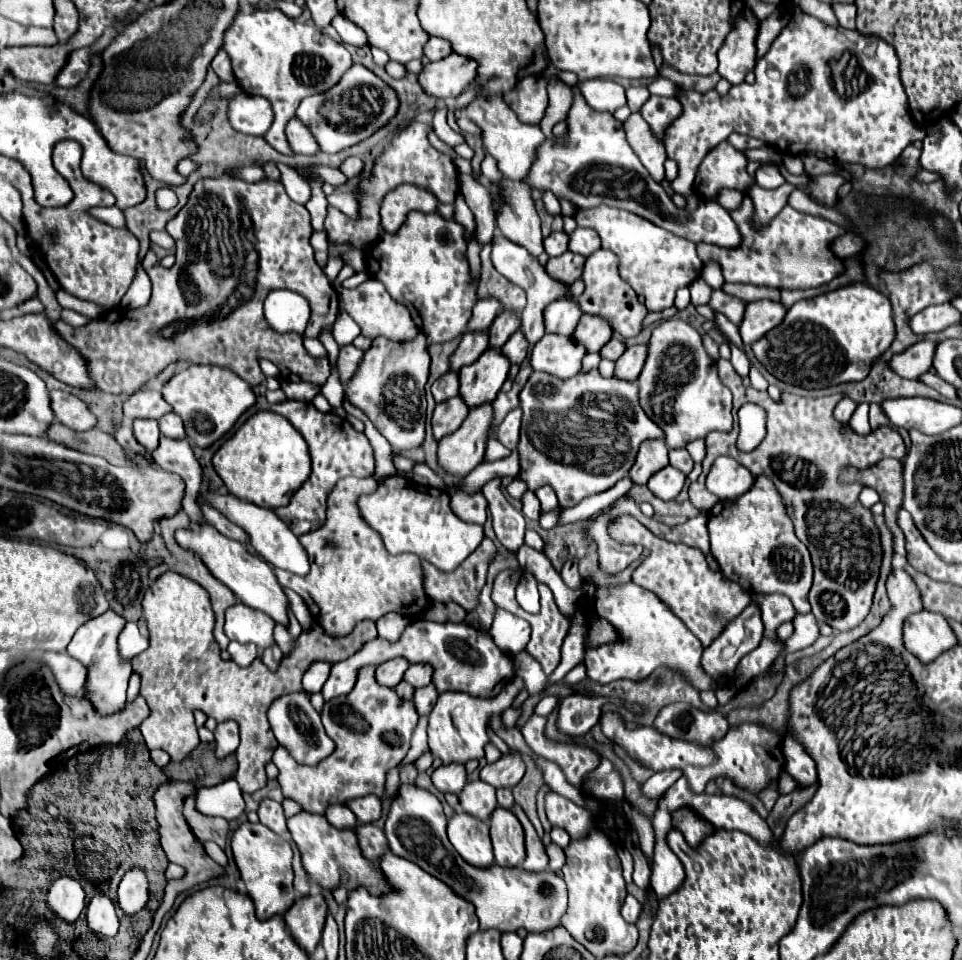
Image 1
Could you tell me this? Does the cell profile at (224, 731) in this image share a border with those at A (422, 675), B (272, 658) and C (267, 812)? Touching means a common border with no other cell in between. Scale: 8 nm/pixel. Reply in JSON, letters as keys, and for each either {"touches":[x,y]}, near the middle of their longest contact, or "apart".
{"A":"apart","B":"apart","C":"apart"}

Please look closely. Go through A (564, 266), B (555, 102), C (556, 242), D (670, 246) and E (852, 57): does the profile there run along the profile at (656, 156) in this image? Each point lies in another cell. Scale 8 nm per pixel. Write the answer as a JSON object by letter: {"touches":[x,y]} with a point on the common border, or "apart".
{"A":"apart","B":"apart","C":"apart","D":"apart","E":{"touches":[665,148]}}

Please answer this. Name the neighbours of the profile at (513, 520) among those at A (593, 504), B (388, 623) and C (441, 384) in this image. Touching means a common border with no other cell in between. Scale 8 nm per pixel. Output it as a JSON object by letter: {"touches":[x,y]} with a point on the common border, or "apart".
{"A":"apart","B":"apart","C":"apart"}

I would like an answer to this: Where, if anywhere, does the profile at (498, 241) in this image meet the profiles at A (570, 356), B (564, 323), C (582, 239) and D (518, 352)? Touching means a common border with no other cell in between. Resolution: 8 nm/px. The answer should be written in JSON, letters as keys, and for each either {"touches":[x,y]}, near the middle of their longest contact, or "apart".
{"A":{"touches":[536,343]},"B":{"touches":[545,307]},"C":"apart","D":{"touches":[524,339]}}

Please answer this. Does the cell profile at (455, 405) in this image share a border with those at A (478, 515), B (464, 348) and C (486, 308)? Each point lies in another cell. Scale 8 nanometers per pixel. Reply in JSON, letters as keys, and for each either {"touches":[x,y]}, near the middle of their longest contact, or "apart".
{"A":"apart","B":"apart","C":"apart"}

